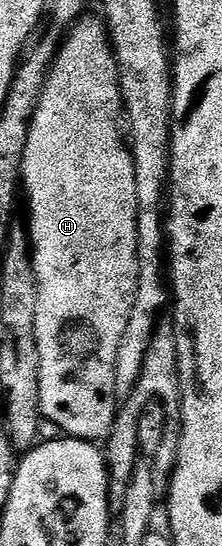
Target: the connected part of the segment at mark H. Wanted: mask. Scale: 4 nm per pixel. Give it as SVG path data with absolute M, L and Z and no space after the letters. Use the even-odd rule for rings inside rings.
M93 18L80 19L66 35L62 41L59 53L51 65L51 69L47 75L47 81L42 88L42 96L38 100L38 105L35 106L34 116L30 122L30 133L27 135L27 146L23 153L22 168L21 168L21 181L23 185L23 196L29 199L29 222L27 222L29 243L32 244L32 257L34 264L35 278L38 282L38 301L36 303L35 311L35 340L38 342L39 354L39 402L41 403L41 415L46 421L50 420L53 424L58 424L62 428L64 435L69 438L76 438L79 440L92 440L94 442L101 442L106 439L109 432L113 428L113 420L117 416L119 409L119 401L116 394L116 354L119 351L119 342L123 337L123 330L126 329L127 320L131 315L133 303L136 300L137 284L138 284L138 270L137 270L137 196L136 196L136 166L133 164L133 155L130 152L130 145L127 143L126 137L123 135L123 105L121 98L121 86L119 80L120 69L117 63L117 57L114 49L111 47L111 38L109 35L108 27L93 19Z

